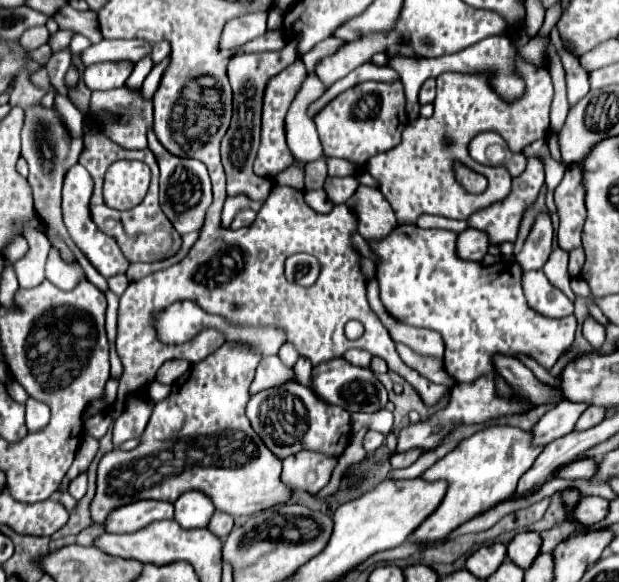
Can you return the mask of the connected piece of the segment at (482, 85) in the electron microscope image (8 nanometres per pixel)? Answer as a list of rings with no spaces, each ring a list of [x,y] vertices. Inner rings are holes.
[[[519,62],[519,70],[525,76],[527,90],[519,102],[507,104],[491,90],[489,82],[481,74],[441,74],[437,76],[437,98],[433,102],[435,112],[431,118],[417,118],[403,130],[401,142],[383,154],[377,154],[367,162],[367,172],[381,184],[383,196],[391,202],[399,224],[415,224],[423,214],[435,214],[453,220],[467,220],[471,214],[501,202],[511,192],[511,174],[503,166],[483,166],[475,162],[467,146],[481,132],[497,132],[509,144],[511,152],[521,152],[527,144],[547,138],[549,134],[549,106],[553,100],[551,76],[547,70],[535,70],[527,62]],[[461,162],[477,174],[489,180],[483,194],[469,194],[455,178],[453,164]]]

